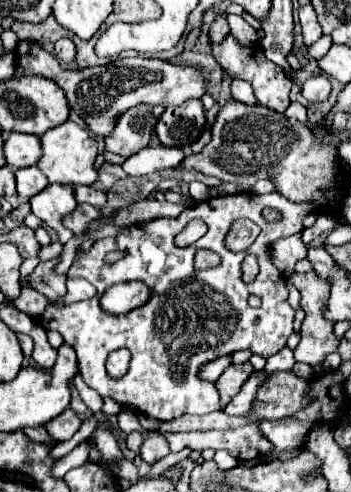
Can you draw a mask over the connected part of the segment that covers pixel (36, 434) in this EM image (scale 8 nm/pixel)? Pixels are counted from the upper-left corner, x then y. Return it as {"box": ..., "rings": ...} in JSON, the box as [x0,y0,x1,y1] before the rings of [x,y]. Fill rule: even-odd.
{"box":[22,426,54,444],"rings":[[[38,426],[38,428],[26,428],[26,430],[22,430],[22,432],[24,432],[30,440],[38,440],[38,442],[46,442],[46,444],[52,444],[52,442],[54,442],[42,426]]]}

